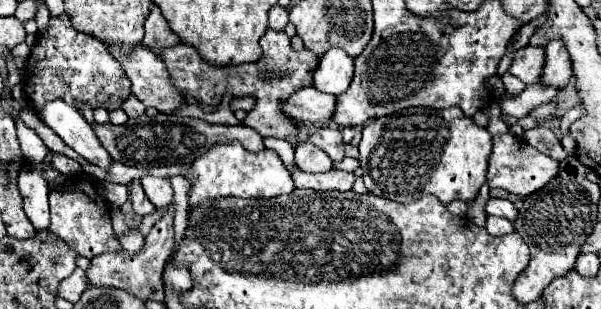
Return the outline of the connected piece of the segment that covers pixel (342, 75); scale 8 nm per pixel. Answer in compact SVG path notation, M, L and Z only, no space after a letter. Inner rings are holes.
M329 49L313 73L313 87L323 93L341 95L353 79L353 59L343 49Z

